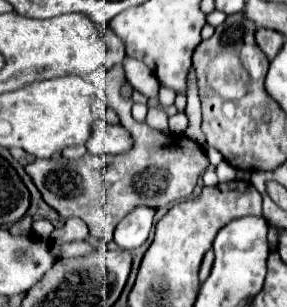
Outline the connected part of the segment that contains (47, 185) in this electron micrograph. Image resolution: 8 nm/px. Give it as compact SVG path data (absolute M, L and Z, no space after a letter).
M112 68L112 72L106 74L106 80L106 96L110 100L110 108L120 114L120 124L126 130L134 130L134 146L120 156L84 154L78 160L38 158L26 166L26 172L32 176L44 202L62 218L76 216L86 222L90 236L102 242L112 242L116 224L134 208L162 208L180 198L188 198L198 182L198 176L208 168L208 158L204 154L204 148L184 134L158 132L148 124L136 122L132 118L132 100L124 100L124 96L120 96L120 84L126 80L124 68Z

